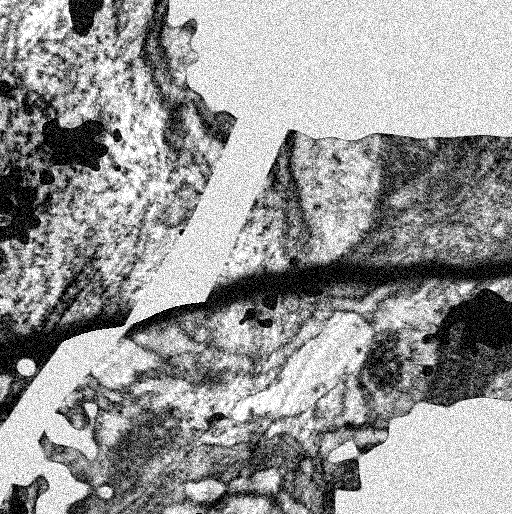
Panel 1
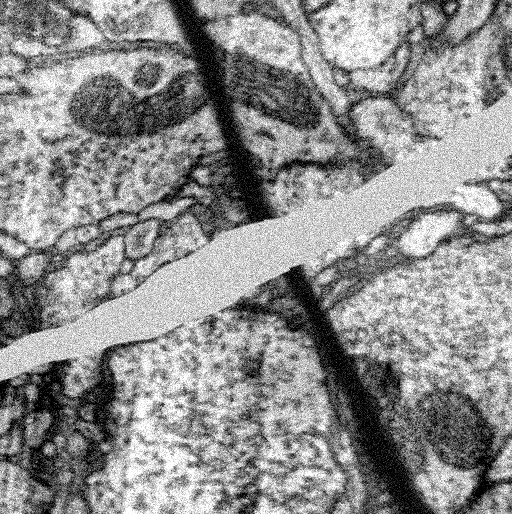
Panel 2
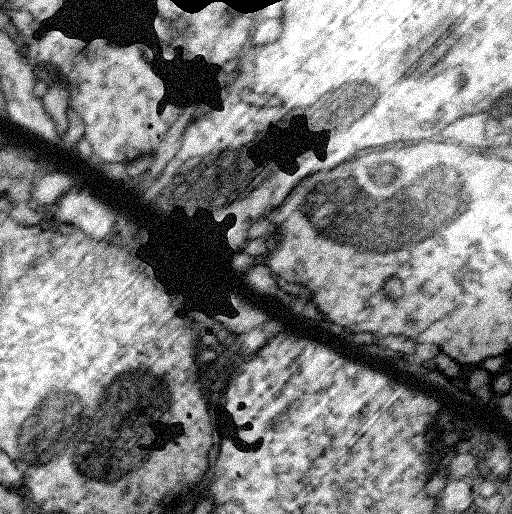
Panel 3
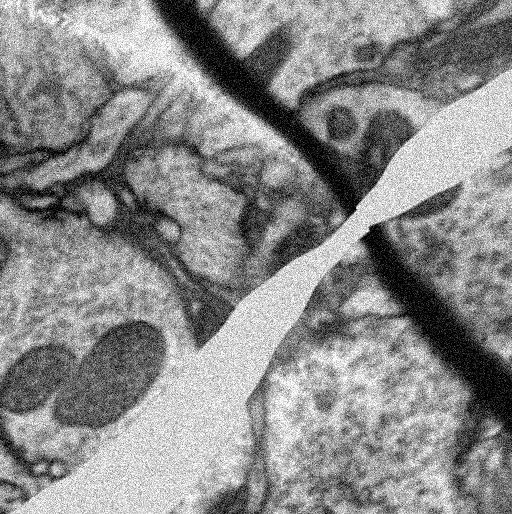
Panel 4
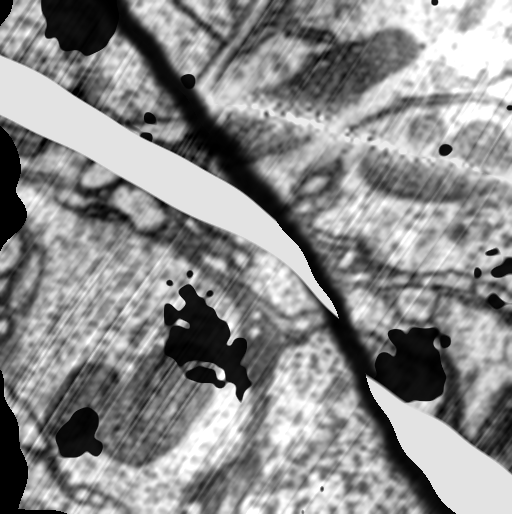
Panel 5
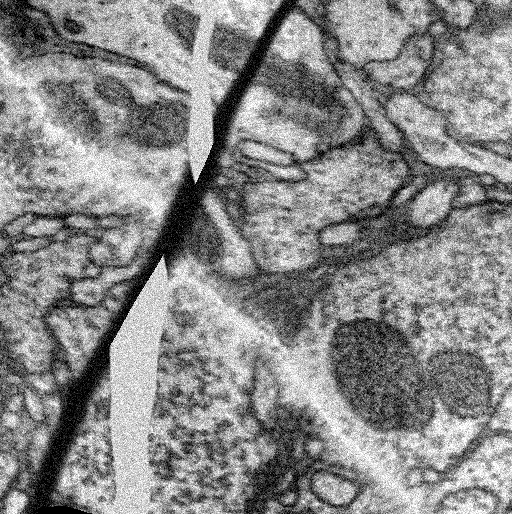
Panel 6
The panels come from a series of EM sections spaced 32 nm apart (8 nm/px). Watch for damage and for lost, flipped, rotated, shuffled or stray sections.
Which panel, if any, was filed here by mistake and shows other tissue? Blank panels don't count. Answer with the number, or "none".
1

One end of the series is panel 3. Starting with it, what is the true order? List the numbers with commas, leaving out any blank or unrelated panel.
3, 5, 2, 4, 6

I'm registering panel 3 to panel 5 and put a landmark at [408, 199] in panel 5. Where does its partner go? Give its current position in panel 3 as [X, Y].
[348, 248]

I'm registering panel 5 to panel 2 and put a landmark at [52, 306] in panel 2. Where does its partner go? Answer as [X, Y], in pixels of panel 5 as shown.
[503, 367]

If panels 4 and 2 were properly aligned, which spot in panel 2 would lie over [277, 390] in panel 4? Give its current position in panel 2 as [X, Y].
[303, 352]

